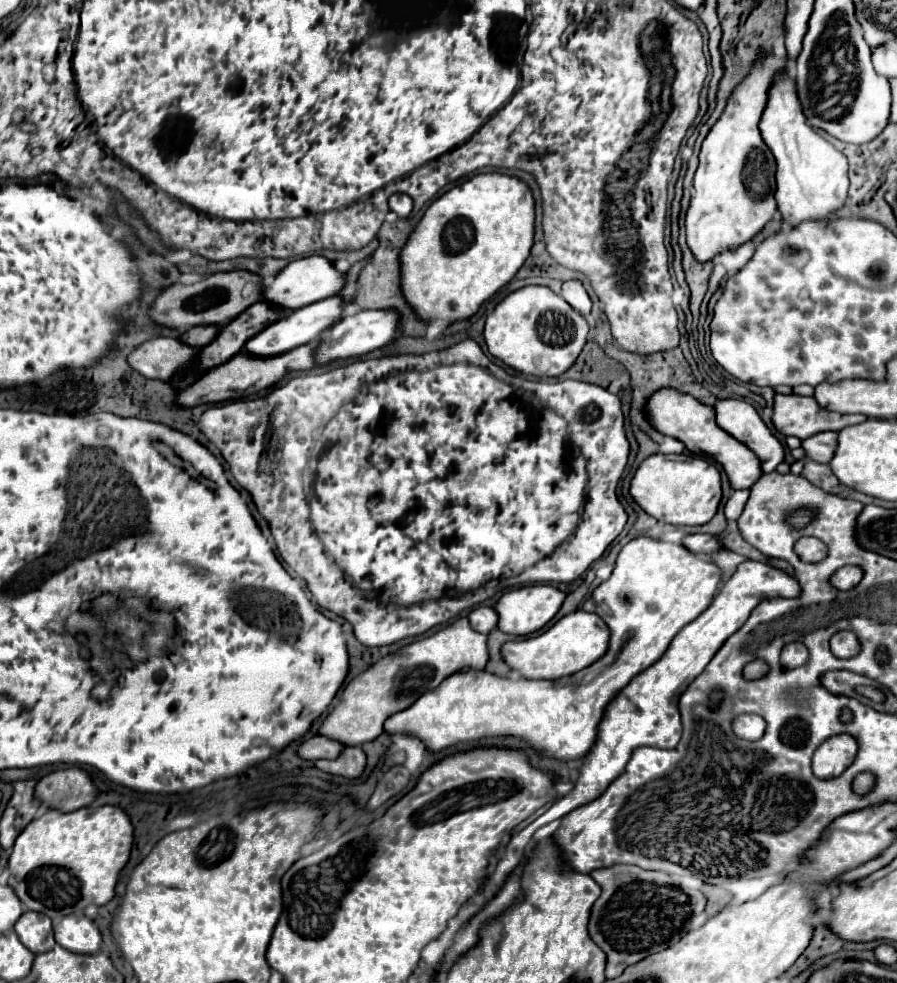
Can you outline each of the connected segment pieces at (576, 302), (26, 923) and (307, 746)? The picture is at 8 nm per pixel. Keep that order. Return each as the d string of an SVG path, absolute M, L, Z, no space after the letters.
M569 280L569 282L563 282L563 292L561 296L581 314L581 316L589 316L591 312L591 298L587 294L587 290L583 288L583 284L579 280Z
M25 912L19 922L15 924L15 932L19 936L19 940L33 952L47 952L55 946L53 940L53 928L51 928L51 920L45 914L37 914L37 912Z
M313 736L305 742L301 742L295 752L299 758L315 762L319 758L337 758L341 750L343 750L341 742L333 742L333 740L323 738L323 736Z

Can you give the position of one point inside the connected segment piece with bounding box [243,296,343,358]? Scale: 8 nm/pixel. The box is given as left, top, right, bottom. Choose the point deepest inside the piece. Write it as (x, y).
(304, 325)

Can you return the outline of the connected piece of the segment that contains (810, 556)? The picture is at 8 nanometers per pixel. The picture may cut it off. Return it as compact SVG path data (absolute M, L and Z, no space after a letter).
M805 536L805 538L799 538L795 542L795 550L797 550L797 556L803 560L803 562L819 562L821 558L825 558L827 550L825 550L825 544L817 538L811 538L811 536Z

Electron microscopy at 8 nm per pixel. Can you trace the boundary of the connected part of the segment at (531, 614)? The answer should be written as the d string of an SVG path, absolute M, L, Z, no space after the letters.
M549 584L523 586L505 592L497 604L497 628L511 636L527 636L541 630L561 608L565 594Z

